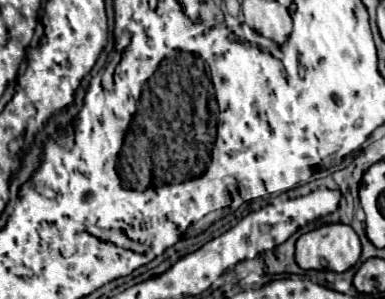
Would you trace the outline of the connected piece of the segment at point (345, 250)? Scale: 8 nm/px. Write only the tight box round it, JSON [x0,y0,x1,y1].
[295,224,361,272]

